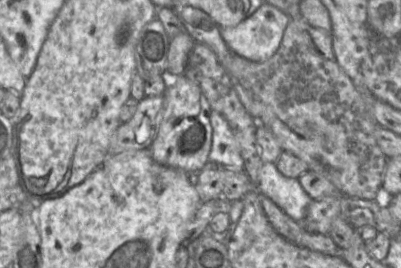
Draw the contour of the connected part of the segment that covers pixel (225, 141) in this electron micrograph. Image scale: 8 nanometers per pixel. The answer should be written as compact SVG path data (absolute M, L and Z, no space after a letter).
M217 111L210 112L210 123L213 129L213 135L211 150L209 154L209 161L221 164L227 169L231 169L234 171L244 170L244 161L241 156L240 145L237 142L235 136L233 135L233 132L228 122L226 122L226 126L224 126L222 118L224 117Z

